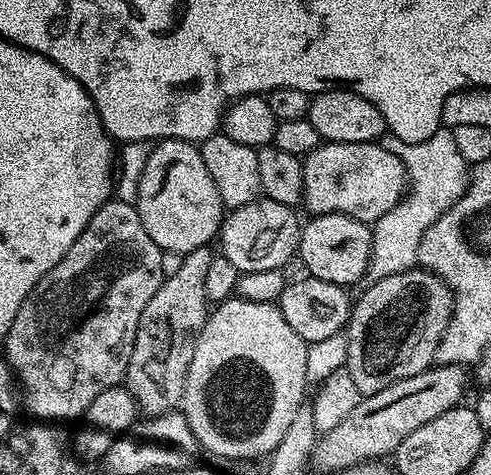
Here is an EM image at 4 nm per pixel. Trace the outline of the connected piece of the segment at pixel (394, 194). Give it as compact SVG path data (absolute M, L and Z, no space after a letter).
M373 141L365 143L320 143L312 153L302 158L303 200L308 214L340 213L358 221L374 223L381 219L397 203L402 201L409 189L407 172L393 155L382 145Z

